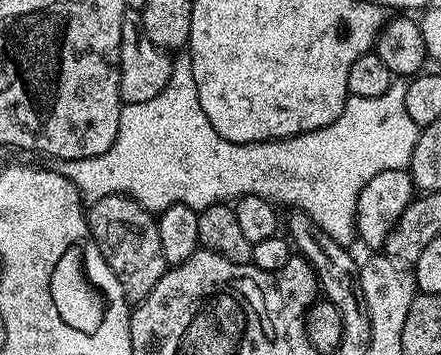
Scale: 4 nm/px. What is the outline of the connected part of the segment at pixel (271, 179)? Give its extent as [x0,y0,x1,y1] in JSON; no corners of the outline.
[53,54,421,246]

